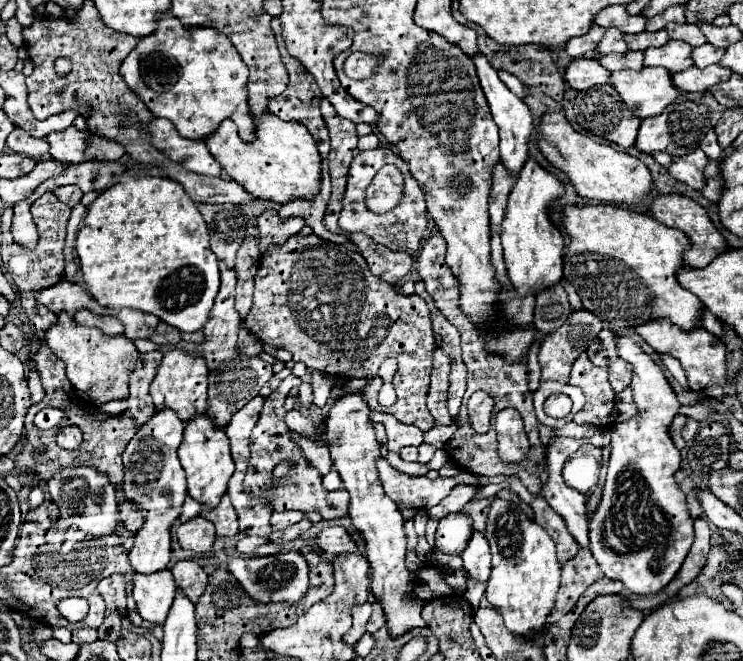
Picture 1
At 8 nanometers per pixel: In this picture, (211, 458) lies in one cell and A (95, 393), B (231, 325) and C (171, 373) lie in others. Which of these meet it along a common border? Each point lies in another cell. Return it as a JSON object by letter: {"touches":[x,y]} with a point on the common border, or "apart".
{"A":"apart","B":{"touches":[213,422]},"C":{"touches":[195,415]}}

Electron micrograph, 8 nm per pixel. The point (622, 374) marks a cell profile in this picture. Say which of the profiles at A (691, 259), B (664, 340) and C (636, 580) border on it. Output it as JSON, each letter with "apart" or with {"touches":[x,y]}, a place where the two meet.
{"A":"apart","B":"apart","C":{"touches":[632,368]}}

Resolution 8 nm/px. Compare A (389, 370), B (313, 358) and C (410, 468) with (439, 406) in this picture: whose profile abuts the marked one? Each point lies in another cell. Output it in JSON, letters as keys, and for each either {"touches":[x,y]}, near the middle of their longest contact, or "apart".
{"A":"apart","B":{"touches":[429,388]},"C":"apart"}

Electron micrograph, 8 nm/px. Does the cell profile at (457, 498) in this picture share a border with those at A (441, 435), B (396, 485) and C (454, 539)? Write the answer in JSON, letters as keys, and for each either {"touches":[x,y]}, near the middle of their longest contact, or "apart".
{"A":"apart","B":{"touches":[450,491]},"C":{"touches":[449,514]}}

